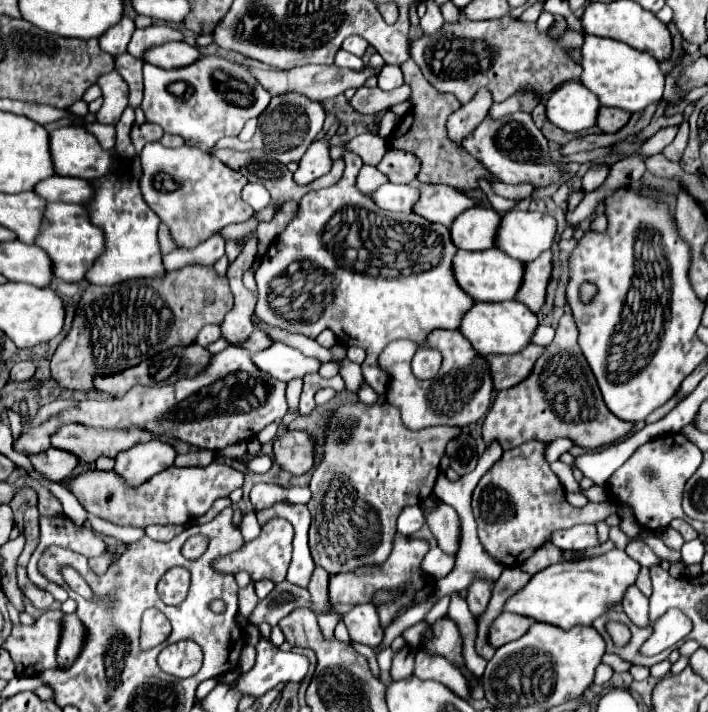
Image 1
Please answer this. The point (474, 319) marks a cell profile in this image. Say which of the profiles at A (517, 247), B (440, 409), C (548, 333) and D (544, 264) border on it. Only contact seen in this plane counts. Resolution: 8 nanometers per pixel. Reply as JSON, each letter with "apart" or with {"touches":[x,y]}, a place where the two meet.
{"A":"apart","B":{"touches":[471,343]},"C":{"touches":[534,334]},"D":{"touches":[524,305]}}

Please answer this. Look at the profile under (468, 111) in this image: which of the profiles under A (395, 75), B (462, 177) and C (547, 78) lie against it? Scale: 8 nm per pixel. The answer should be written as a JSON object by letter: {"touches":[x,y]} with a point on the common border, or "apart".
{"A":"apart","B":{"touches":[449,136]},"C":{"touches":[477,91]}}

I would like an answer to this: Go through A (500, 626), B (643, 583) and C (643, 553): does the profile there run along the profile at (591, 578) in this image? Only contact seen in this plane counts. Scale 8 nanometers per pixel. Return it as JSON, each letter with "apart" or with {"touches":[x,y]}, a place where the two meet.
{"A":{"touches":[520,614]},"B":{"touches":[637,575]},"C":{"touches":[631,557]}}

